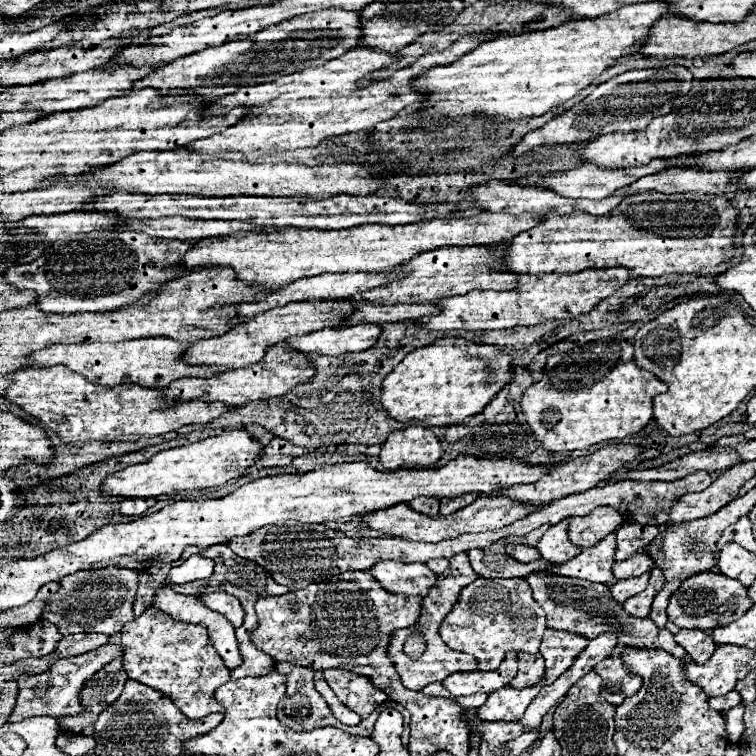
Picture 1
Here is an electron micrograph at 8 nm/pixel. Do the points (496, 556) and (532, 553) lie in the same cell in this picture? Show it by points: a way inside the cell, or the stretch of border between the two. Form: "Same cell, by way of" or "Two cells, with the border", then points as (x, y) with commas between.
Two cells, with the border (507, 544), (506, 552), (510, 556), (512, 556), (512, 558), (515, 558), (518, 562), (530, 563), (541, 559)

